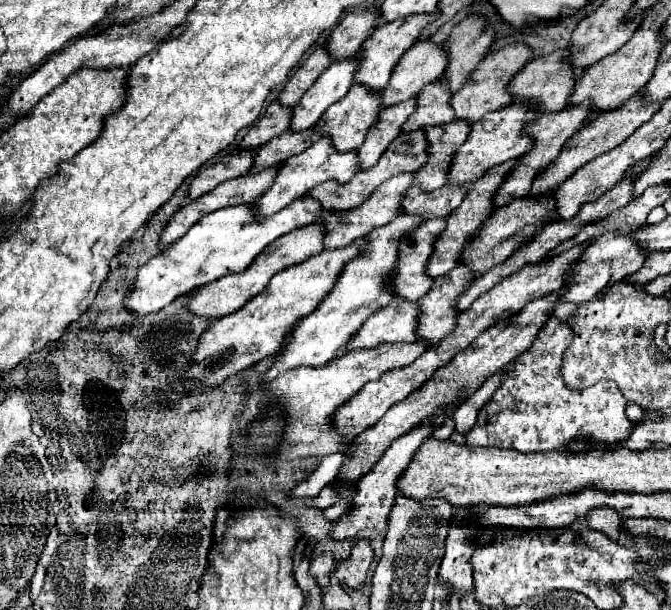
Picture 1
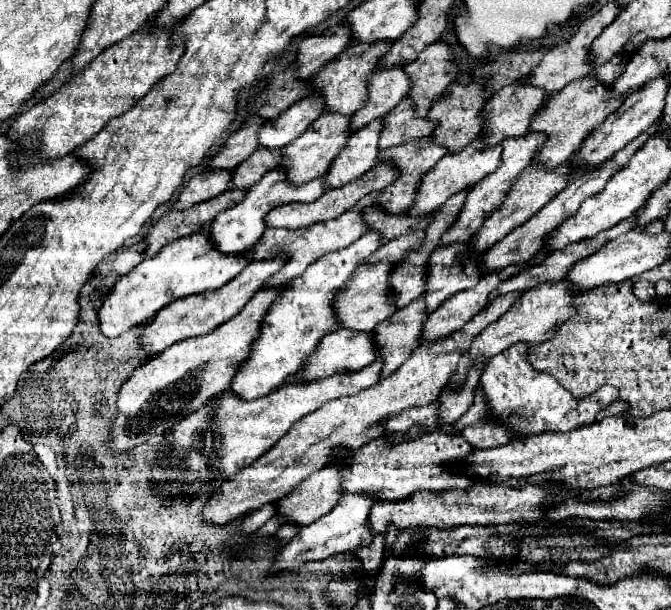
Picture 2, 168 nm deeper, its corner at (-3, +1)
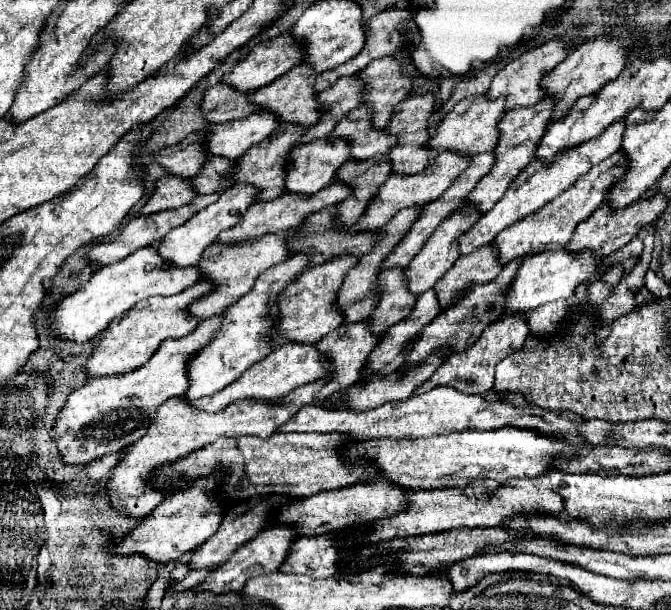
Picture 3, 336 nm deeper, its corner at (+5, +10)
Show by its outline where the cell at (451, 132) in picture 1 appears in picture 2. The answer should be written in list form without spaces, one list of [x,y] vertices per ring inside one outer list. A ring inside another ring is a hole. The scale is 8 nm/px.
[[[434,135],[420,137],[420,139],[412,139],[412,141],[406,141],[404,145],[398,145],[396,149],[392,147],[392,149],[388,149],[388,151],[382,151],[378,159],[384,161],[384,157],[392,157],[392,161],[396,161],[396,165],[400,165],[400,177],[398,177],[388,189],[384,189],[384,197],[380,197],[380,205],[384,205],[386,209],[392,209],[392,213],[394,213],[396,209],[408,209],[408,207],[416,201],[416,195],[418,195],[422,177],[424,177],[446,153],[448,153],[448,149],[446,149],[444,145],[438,145]]]

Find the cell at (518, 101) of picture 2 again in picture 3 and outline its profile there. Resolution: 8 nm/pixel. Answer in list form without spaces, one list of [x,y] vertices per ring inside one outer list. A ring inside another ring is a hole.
[[[470,96],[462,102],[458,102],[452,112],[444,116],[438,130],[428,140],[428,148],[434,152],[452,150],[464,156],[474,156],[482,152],[492,152],[496,148],[496,124],[504,116],[504,98],[498,100],[486,100],[486,96]]]

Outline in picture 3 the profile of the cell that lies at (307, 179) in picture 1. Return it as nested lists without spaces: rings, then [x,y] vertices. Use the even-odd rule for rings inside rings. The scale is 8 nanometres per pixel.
[[[234,184],[232,188],[224,190],[214,204],[202,208],[202,210],[196,212],[186,224],[182,224],[182,226],[170,230],[164,238],[160,238],[160,242],[156,244],[158,256],[160,256],[168,266],[174,266],[174,268],[194,266],[196,260],[200,260],[204,248],[206,248],[208,244],[212,244],[222,230],[228,230],[228,228],[232,228],[232,226],[236,226],[236,224],[240,222],[240,216],[248,210],[248,206],[252,204],[252,200],[254,200],[256,194],[258,194],[258,188],[254,188],[254,186],[250,186],[250,184]]]

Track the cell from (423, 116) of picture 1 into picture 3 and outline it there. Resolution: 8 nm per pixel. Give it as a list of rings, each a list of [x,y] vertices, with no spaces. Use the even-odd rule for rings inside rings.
[[[368,106],[354,108],[344,116],[336,128],[330,132],[330,140],[344,138],[350,144],[350,160],[364,162],[376,156],[384,156],[396,144],[396,136],[384,136],[384,130],[374,130],[370,124],[372,110]]]

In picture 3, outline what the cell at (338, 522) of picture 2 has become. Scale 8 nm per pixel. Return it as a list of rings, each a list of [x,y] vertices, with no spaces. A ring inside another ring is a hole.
[[[266,528],[266,530],[258,532],[256,538],[252,538],[250,542],[246,542],[244,546],[240,546],[230,556],[228,562],[224,562],[216,570],[212,570],[202,582],[198,582],[196,586],[192,586],[190,590],[194,594],[200,594],[200,592],[212,592],[212,594],[238,592],[238,588],[242,588],[246,584],[246,580],[262,576],[262,574],[276,572],[278,566],[284,562],[284,556],[288,556],[288,548],[292,546],[294,540],[296,540],[296,532],[292,532],[292,528]]]

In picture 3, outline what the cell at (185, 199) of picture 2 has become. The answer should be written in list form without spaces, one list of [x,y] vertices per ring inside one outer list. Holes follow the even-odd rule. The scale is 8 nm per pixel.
[[[162,176],[154,182],[154,192],[140,210],[140,216],[148,216],[162,210],[180,208],[184,204],[190,204],[194,200],[194,192],[188,188],[188,180],[178,176]]]

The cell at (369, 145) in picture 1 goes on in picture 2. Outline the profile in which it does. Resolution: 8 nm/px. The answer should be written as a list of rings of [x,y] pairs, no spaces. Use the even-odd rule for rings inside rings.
[[[374,119],[352,135],[352,141],[348,141],[348,145],[344,147],[344,153],[336,157],[336,165],[328,169],[326,181],[330,189],[354,181],[356,177],[372,169],[372,165],[376,165],[376,159],[380,153],[378,139],[382,129],[384,129],[384,123],[380,119]]]

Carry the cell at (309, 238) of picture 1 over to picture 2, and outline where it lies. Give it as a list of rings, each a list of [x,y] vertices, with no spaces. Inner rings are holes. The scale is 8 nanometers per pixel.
[[[278,255],[276,259],[252,261],[252,265],[248,265],[248,269],[244,269],[244,273],[240,273],[240,277],[236,277],[236,281],[230,281],[228,285],[224,285],[224,289],[198,293],[196,297],[182,297],[180,301],[174,301],[172,305],[168,305],[168,309],[160,309],[160,313],[156,313],[152,323],[146,323],[146,329],[142,335],[142,349],[146,351],[146,355],[158,355],[166,347],[170,347],[182,339],[210,333],[224,321],[238,315],[242,311],[242,307],[252,299],[252,295],[258,289],[262,289],[266,279],[270,275],[274,275],[276,271],[280,271],[286,263],[288,263],[288,255]]]

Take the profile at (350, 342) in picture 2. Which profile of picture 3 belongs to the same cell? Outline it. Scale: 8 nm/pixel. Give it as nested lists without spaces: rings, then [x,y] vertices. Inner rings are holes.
[[[284,344],[284,348],[276,348],[266,358],[258,360],[256,364],[252,364],[238,380],[228,384],[228,388],[216,392],[214,396],[192,400],[188,404],[192,408],[198,408],[198,410],[220,412],[228,404],[244,400],[244,398],[274,402],[274,400],[280,400],[280,398],[288,396],[294,388],[298,388],[302,384],[308,384],[308,382],[314,382],[316,378],[324,376],[324,372],[328,372],[328,362],[320,360],[320,356],[316,352],[316,346],[310,346],[310,344]]]

